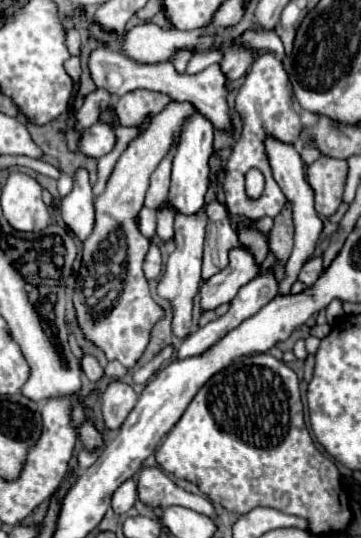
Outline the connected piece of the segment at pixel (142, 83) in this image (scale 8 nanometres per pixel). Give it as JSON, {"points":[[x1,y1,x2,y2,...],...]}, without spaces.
{"points":[[99,46,89,54,89,74,91,74,91,80,95,82,97,88,107,88,113,96,123,96,131,90,147,88,147,90,167,94,177,102,189,102,205,118,209,118,217,130,223,130,229,136,235,134,235,128,231,124,231,110,227,104,227,92,229,92,227,90,227,76,221,70,221,64,213,64,213,66,205,68,203,72,189,76,189,74,177,74,173,64,169,64,169,62,161,64,161,66,141,66,141,64,135,64,133,60,125,58,117,50,109,50,109,48]]}

